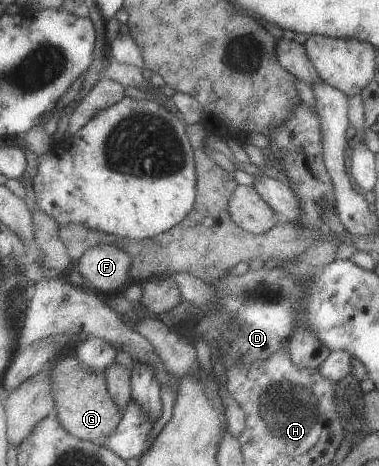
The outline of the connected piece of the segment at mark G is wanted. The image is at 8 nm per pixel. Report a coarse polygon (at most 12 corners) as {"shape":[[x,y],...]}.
{"shape":[[77,357],[53,363],[61,425],[107,446],[123,421],[106,373]]}

